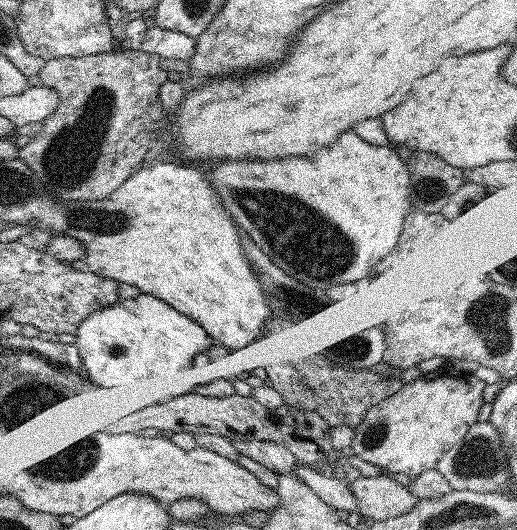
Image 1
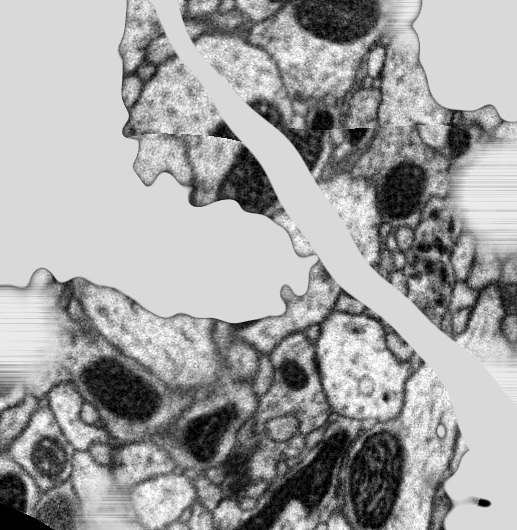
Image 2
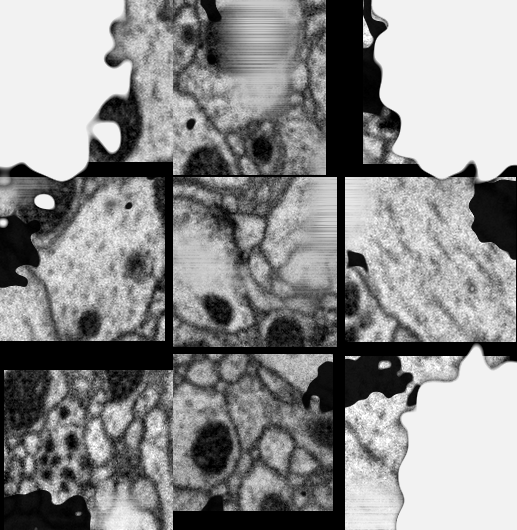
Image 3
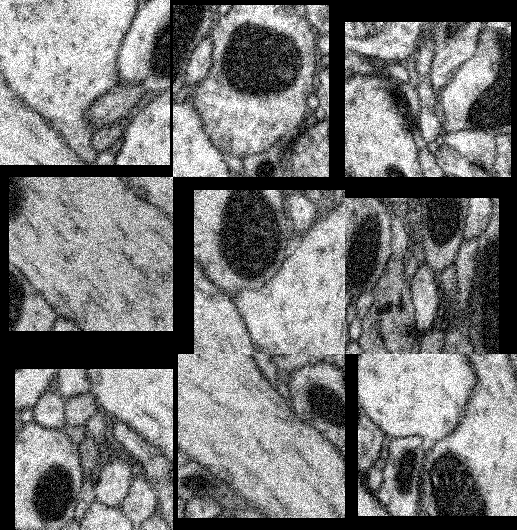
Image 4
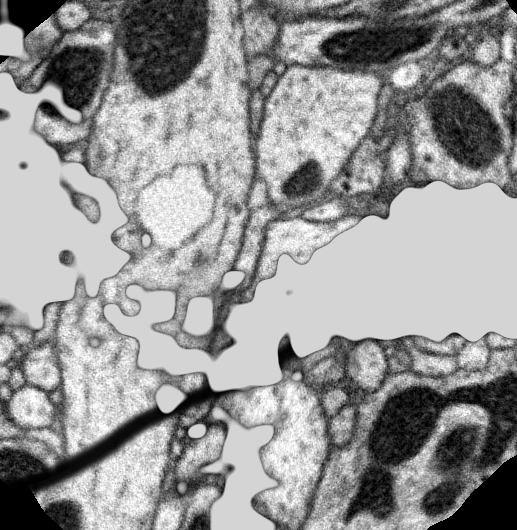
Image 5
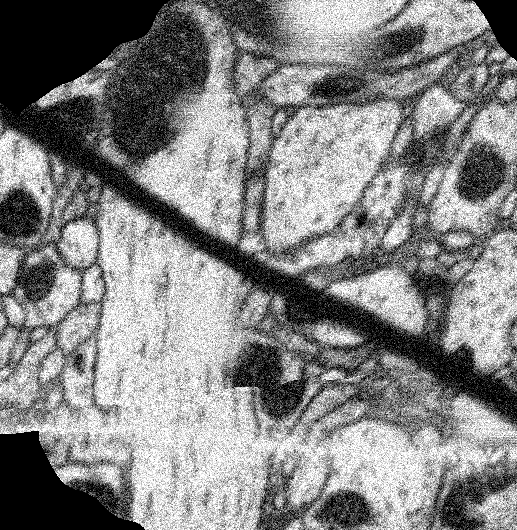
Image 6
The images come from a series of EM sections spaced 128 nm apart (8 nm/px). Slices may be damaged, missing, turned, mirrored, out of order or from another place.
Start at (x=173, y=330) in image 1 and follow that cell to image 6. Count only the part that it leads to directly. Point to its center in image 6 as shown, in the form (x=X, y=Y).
(x=384, y=484)

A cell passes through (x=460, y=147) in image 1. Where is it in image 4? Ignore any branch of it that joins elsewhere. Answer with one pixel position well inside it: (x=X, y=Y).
(x=52, y=27)

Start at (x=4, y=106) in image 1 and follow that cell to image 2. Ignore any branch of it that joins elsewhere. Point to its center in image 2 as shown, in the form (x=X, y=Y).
(x=65, y=401)

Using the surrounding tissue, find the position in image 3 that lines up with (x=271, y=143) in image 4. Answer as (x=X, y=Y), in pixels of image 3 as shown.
(x=257, y=113)

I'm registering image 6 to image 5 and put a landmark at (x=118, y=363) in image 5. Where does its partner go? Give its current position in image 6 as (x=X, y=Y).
(x=146, y=376)

